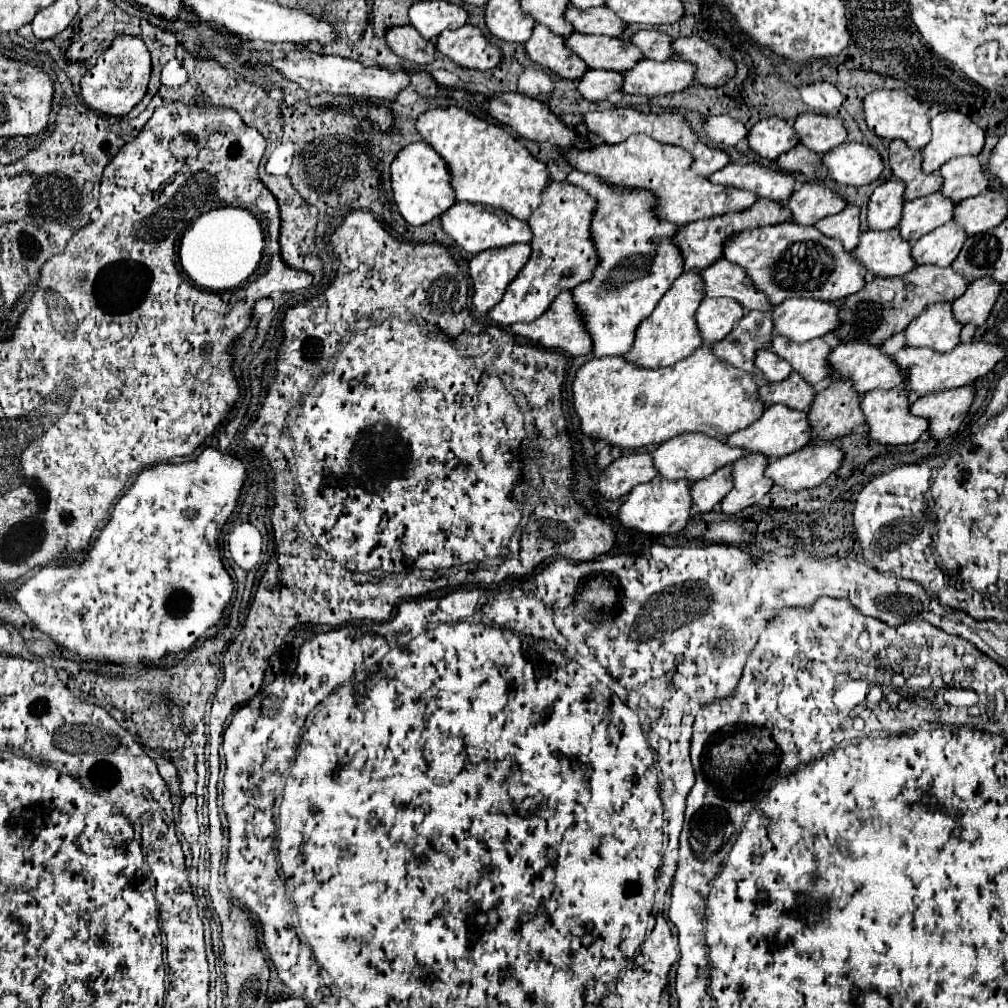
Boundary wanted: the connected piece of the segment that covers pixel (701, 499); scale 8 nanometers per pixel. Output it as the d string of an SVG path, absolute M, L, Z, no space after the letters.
M724 466L712 476L690 486L692 508L696 512L710 512L732 490L732 468Z

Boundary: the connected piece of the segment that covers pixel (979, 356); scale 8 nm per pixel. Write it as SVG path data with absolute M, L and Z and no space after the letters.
M986 342L958 344L952 352L946 352L946 354L930 352L930 348L902 348L892 356L892 360L906 374L904 390L918 398L932 392L944 392L950 388L966 386L972 380L988 374L994 368L994 364L1002 358L1004 358L1004 350L998 348L996 344L986 344Z

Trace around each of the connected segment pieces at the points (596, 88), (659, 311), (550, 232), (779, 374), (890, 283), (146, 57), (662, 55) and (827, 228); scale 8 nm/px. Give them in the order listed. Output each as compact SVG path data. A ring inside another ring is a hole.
M586 70L578 82L578 92L586 100L604 100L610 92L622 88L622 74L614 70Z
M684 272L674 286L664 294L664 298L658 302L656 310L652 312L650 318L646 318L638 328L636 328L636 340L632 350L624 356L628 362L634 366L654 370L654 368L664 368L664 366L674 366L676 362L688 358L696 348L702 346L700 332L696 328L696 308L702 302L702 280L696 272Z
M550 182L542 192L540 206L532 212L528 226L534 234L532 254L526 266L518 272L516 280L506 288L504 298L488 312L488 318L498 326L510 326L514 322L536 320L550 302L562 292L572 290L576 284L588 280L598 262L596 250L590 242L590 218L596 208L596 200L582 188L568 182Z
M762 348L762 352L758 352L754 364L768 382L782 382L792 372L792 368L786 360L780 360L772 350L766 350L766 348Z
M916 266L912 272L908 272L906 276L900 276L898 280L874 278L872 282L866 282L866 286L860 292L844 298L838 304L840 326L832 330L832 334L842 344L864 342L872 346L882 346L886 338L902 332L928 304L936 304L936 302L952 304L958 296L966 292L966 288L968 288L968 282L962 278L962 274L954 272L952 268L938 268L938 266ZM884 288L892 288L896 292L892 302L880 300L880 292Z
M118 36L98 62L82 76L80 90L88 108L106 116L126 116L146 94L150 80L150 52L138 36Z
M638 30L630 42L642 50L642 54L650 60L668 60L674 52L670 48L672 38L658 32L658 30Z
M848 204L842 212L826 216L814 224L824 236L836 238L844 244L846 252L852 252L858 244L860 236L860 210Z

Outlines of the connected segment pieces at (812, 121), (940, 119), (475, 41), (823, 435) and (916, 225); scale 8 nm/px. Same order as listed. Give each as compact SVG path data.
M800 114L794 120L794 130L800 138L800 144L820 156L846 140L846 128L838 116Z
M940 112L932 118L932 138L922 148L922 172L932 174L944 162L958 156L978 156L984 146L984 130L960 112Z
M472 24L442 32L436 40L436 50L462 68L490 70L500 62L500 50Z
M836 380L826 390L814 396L808 412L812 434L824 442L848 436L864 422L860 410L860 394L852 390L850 382Z
M940 192L906 202L902 220L898 224L902 240L916 242L924 234L946 224L948 220L952 220L952 208L954 204L948 198L940 196Z

